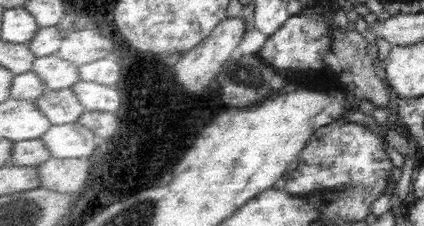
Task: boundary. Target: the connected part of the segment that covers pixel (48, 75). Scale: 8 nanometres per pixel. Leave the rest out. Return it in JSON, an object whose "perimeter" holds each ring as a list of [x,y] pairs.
{"perimeter":[[[57,54],[36,57],[33,61],[33,70],[45,80],[47,89],[51,90],[72,88],[81,81],[79,66]]]}

